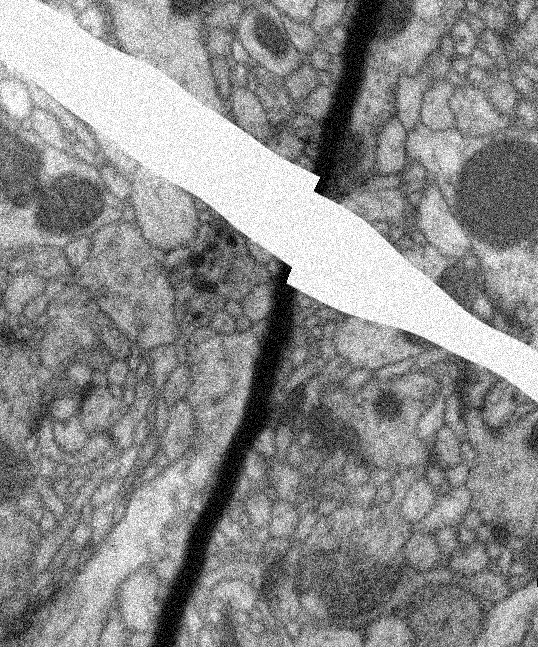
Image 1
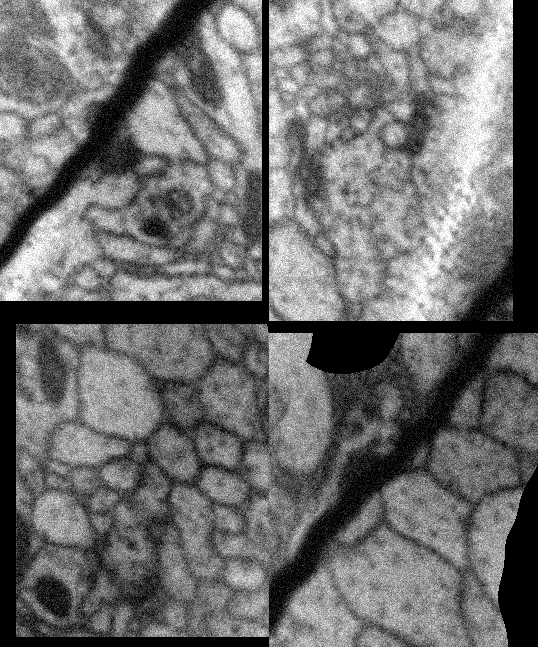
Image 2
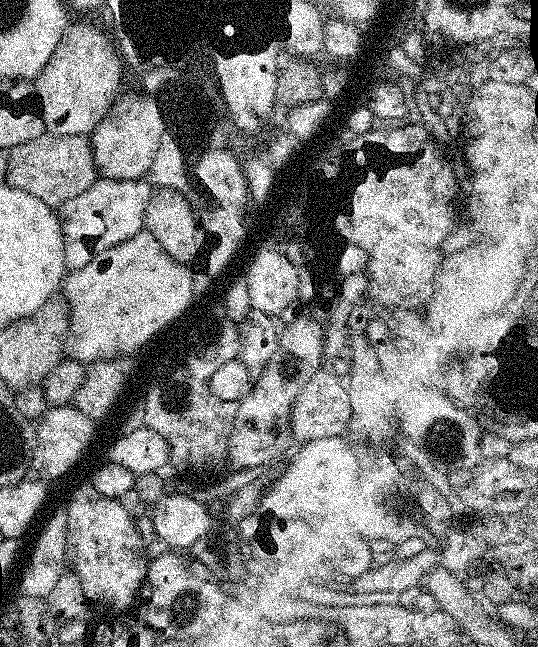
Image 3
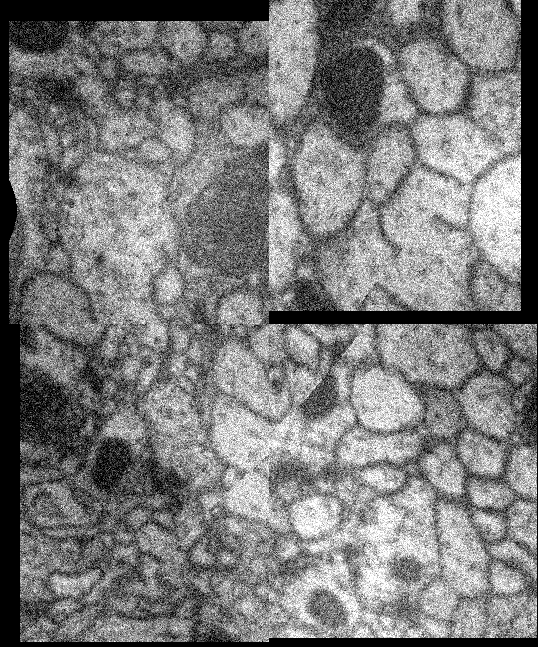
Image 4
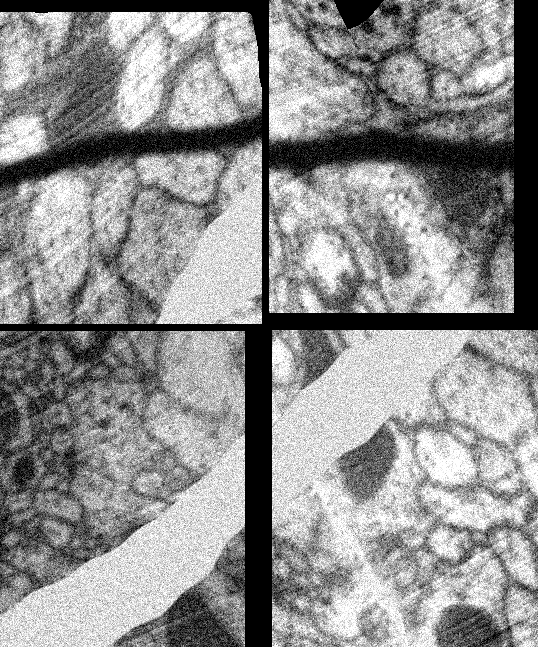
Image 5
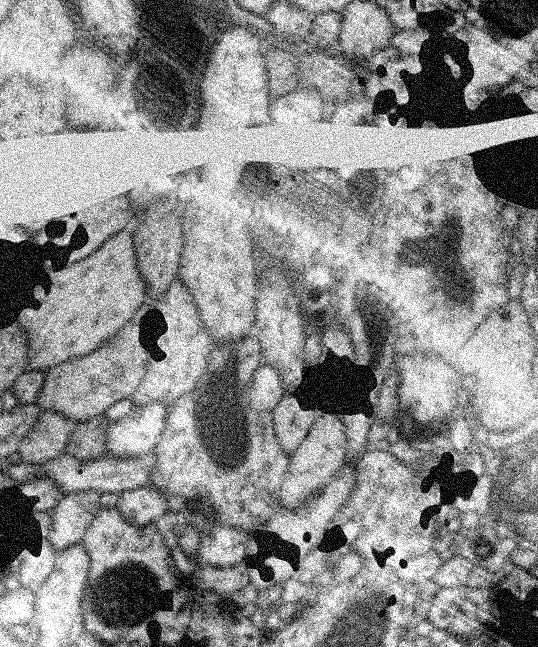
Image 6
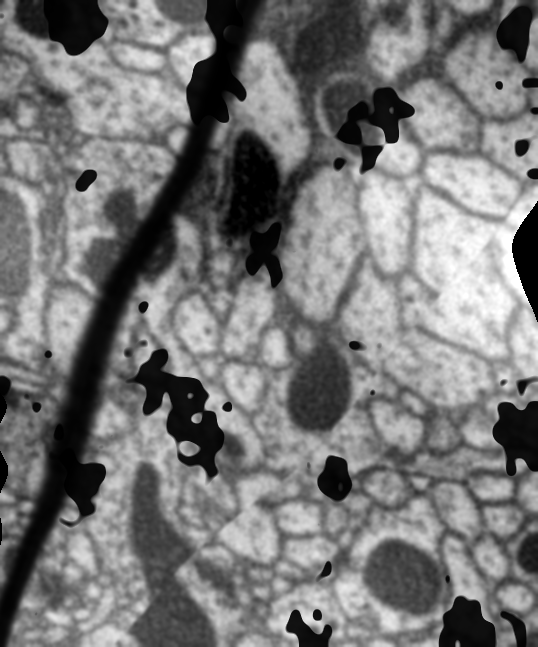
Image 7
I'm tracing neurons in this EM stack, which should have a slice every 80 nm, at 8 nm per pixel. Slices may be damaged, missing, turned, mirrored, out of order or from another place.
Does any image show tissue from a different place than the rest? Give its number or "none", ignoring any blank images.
1

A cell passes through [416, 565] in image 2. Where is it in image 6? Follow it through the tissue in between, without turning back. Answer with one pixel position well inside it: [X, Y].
[78, 307]

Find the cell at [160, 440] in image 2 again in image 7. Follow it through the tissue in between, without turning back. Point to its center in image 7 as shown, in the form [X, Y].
[458, 509]

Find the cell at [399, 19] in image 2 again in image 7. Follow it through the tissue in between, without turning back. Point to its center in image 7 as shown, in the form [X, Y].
[132, 57]

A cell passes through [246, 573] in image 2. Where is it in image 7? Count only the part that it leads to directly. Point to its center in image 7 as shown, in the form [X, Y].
[513, 597]

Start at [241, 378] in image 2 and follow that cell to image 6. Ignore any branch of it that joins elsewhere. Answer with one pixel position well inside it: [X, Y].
[48, 439]

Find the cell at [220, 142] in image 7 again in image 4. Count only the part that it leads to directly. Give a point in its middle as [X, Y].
[245, 126]

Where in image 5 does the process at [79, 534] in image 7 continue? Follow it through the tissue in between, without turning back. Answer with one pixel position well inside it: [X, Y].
[54, 532]

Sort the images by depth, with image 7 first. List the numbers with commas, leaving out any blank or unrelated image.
7, 6, 5, 4, 3, 2

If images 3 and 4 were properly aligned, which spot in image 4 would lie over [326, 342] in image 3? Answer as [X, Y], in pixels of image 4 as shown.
[201, 345]

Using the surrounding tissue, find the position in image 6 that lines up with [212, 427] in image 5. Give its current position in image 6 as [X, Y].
[296, 504]

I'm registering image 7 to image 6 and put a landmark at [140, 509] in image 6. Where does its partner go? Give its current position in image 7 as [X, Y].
[385, 489]

